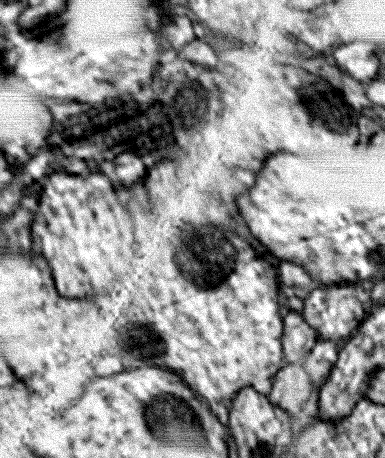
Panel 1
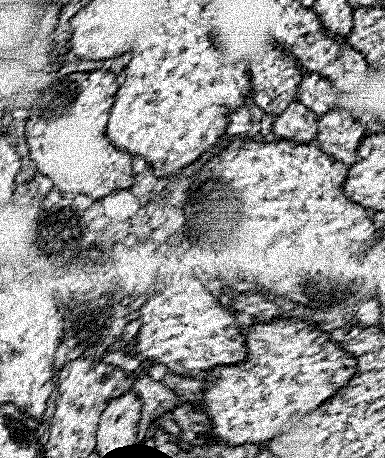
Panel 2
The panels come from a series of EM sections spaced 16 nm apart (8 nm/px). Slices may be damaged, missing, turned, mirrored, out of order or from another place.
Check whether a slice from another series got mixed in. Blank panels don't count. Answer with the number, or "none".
none

